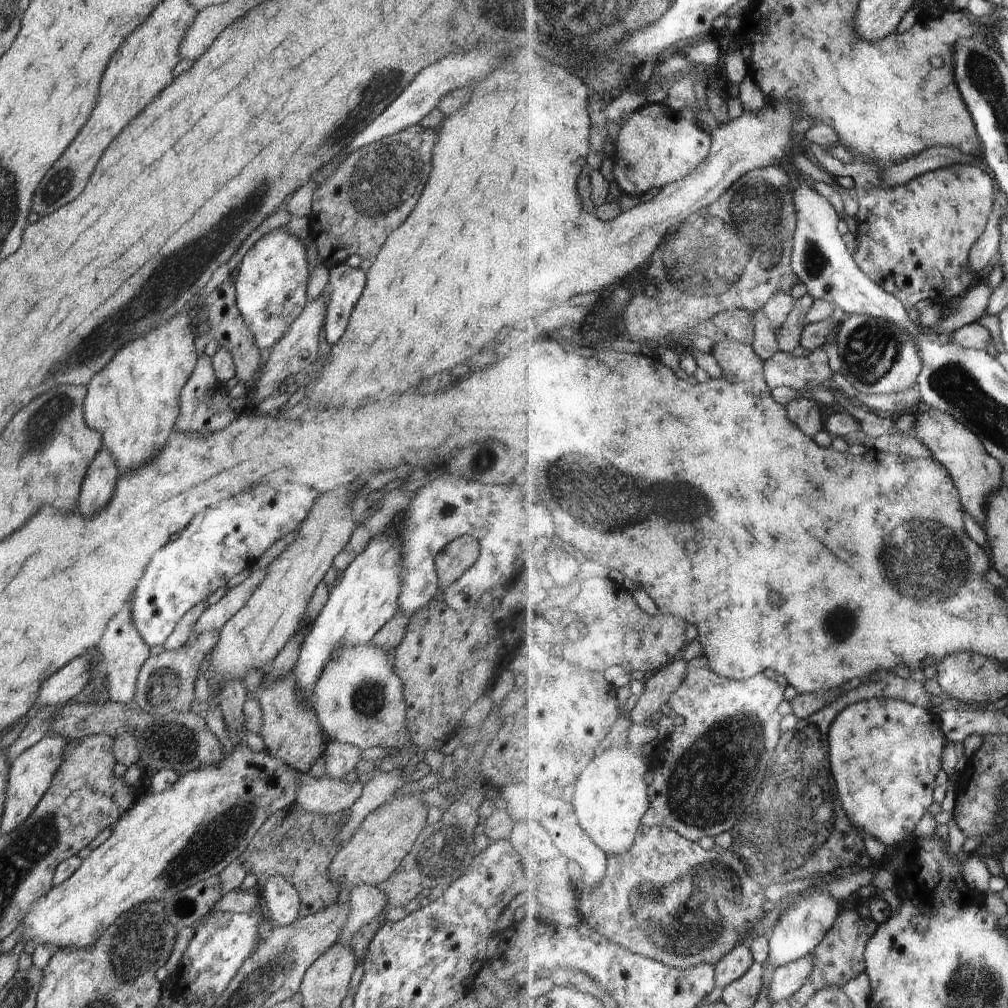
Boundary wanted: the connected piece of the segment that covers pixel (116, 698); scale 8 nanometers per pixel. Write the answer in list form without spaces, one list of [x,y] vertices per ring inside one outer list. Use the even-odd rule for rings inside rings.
[[[130,601],[108,622],[97,646],[103,655],[98,670],[107,675],[110,700],[120,705],[130,705],[135,701],[137,679],[151,650],[134,627]]]

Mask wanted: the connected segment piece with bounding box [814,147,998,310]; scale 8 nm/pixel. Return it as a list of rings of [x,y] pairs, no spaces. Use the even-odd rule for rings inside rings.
[[[825,147],[822,149],[814,154],[821,167],[834,178],[849,176],[856,183],[861,210],[856,216],[859,221],[856,237],[860,244],[855,258],[865,274],[900,299],[908,310],[915,308],[918,302],[935,302],[946,309],[951,299],[964,297],[978,286],[983,275],[973,270],[971,254],[989,226],[998,192],[998,184],[986,170],[982,170],[982,166],[978,163],[956,164],[918,176],[906,185],[878,187],[874,184],[879,184],[883,167],[889,165],[882,166],[870,160],[858,164],[842,162],[830,156]]]

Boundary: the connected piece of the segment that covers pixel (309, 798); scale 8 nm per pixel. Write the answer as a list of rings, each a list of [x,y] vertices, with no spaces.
[[[308,773],[295,774],[297,792],[293,804],[314,815],[342,813],[360,798],[363,786],[360,781],[313,778]]]

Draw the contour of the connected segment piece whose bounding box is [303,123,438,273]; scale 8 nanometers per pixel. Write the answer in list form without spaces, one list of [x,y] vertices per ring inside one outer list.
[[[420,123],[409,126],[396,134],[387,136],[386,138],[381,138],[378,142],[370,143],[369,145],[363,146],[360,150],[354,150],[350,156],[346,157],[346,160],[334,170],[334,174],[317,186],[317,189],[314,190],[314,196],[312,196],[311,209],[312,214],[309,216],[309,236],[303,241],[307,246],[310,245],[310,248],[306,248],[307,258],[308,258],[308,270],[314,270],[314,266],[324,266],[330,270],[332,267],[346,263],[346,260],[350,258],[353,254],[360,256],[360,258],[376,258],[378,251],[382,248],[386,238],[394,232],[399,226],[402,226],[402,223],[410,216],[410,212],[414,210],[426,182],[428,182],[428,176],[430,176],[430,170],[432,170],[432,148],[436,144],[438,130],[428,130],[423,126],[420,126]]]

